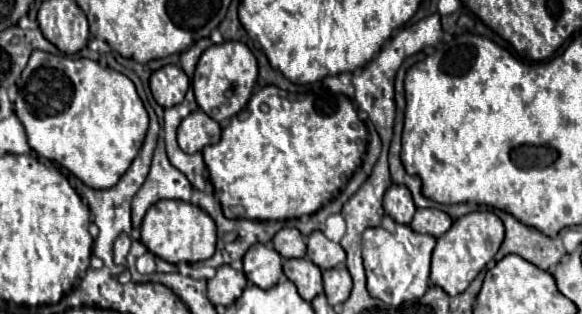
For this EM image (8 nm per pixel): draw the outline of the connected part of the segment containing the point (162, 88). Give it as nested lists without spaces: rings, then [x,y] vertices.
[[[165,65],[151,75],[151,93],[161,107],[179,105],[189,89],[189,77],[177,65]]]

